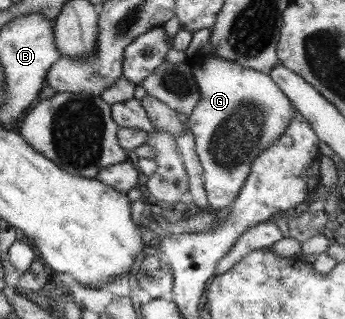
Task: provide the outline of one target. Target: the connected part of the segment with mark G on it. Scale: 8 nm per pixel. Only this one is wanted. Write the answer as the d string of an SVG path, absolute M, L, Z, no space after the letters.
M208 49L186 58L186 64L199 93L198 101L186 116L187 126L193 136L195 154L203 169L203 188L209 209L220 210L235 200L254 159L286 132L293 116L293 107L267 73L209 54Z

